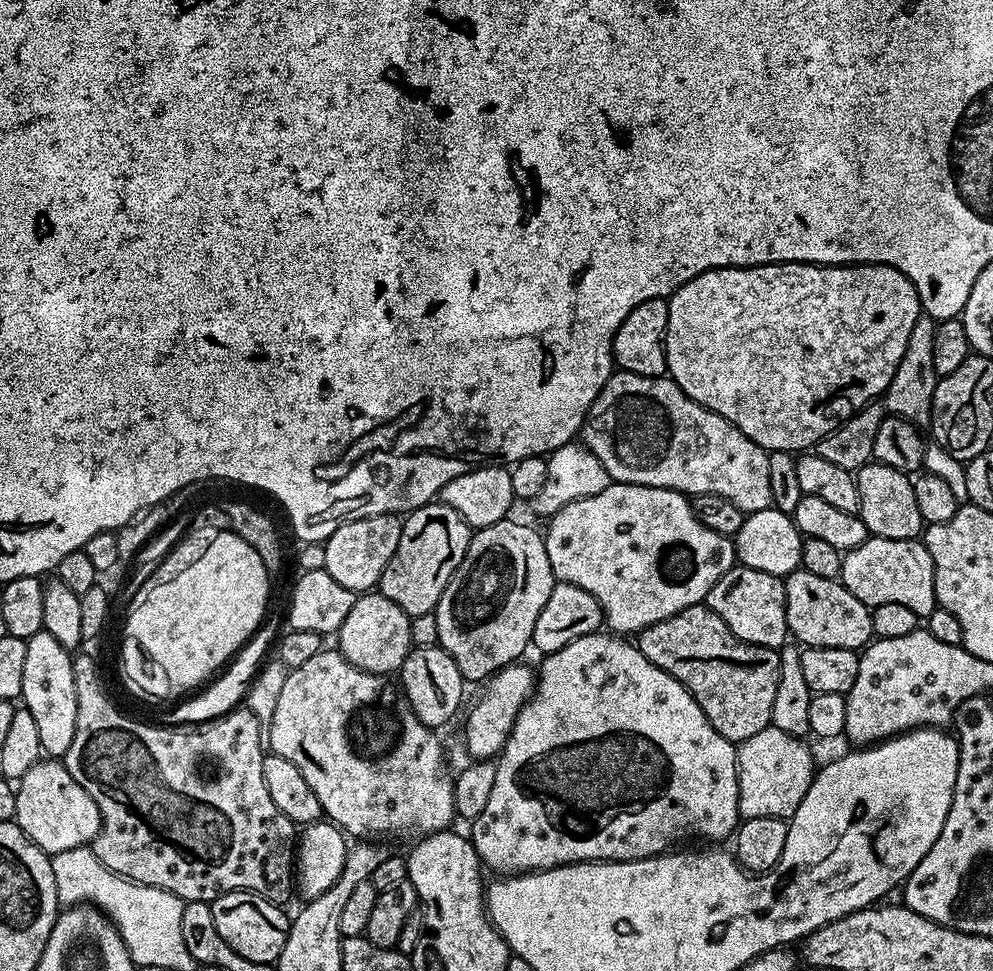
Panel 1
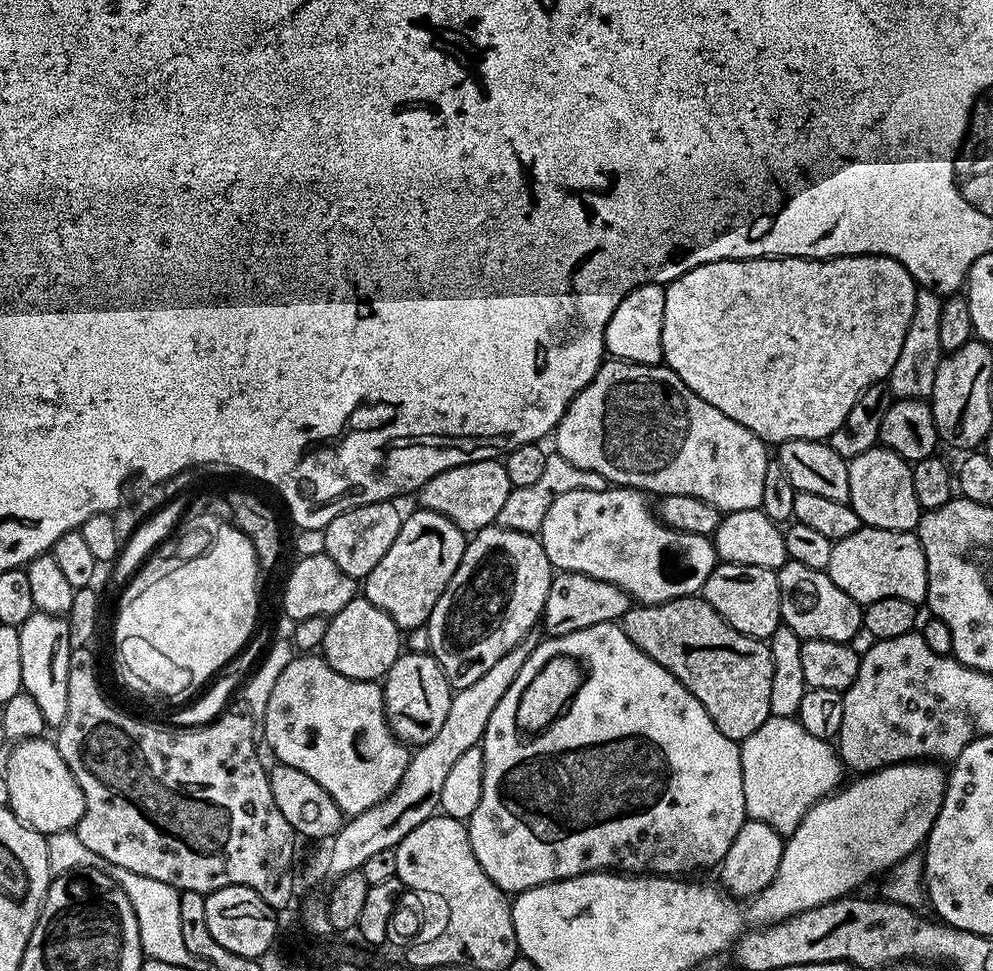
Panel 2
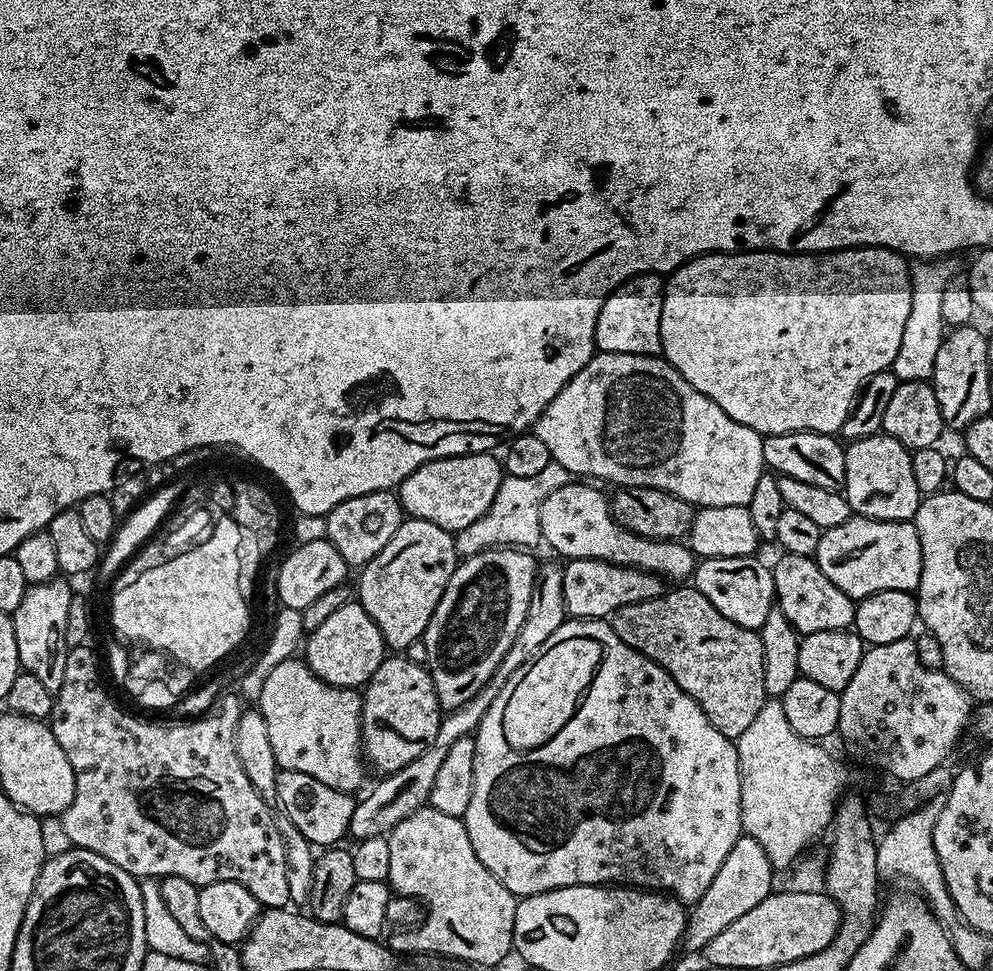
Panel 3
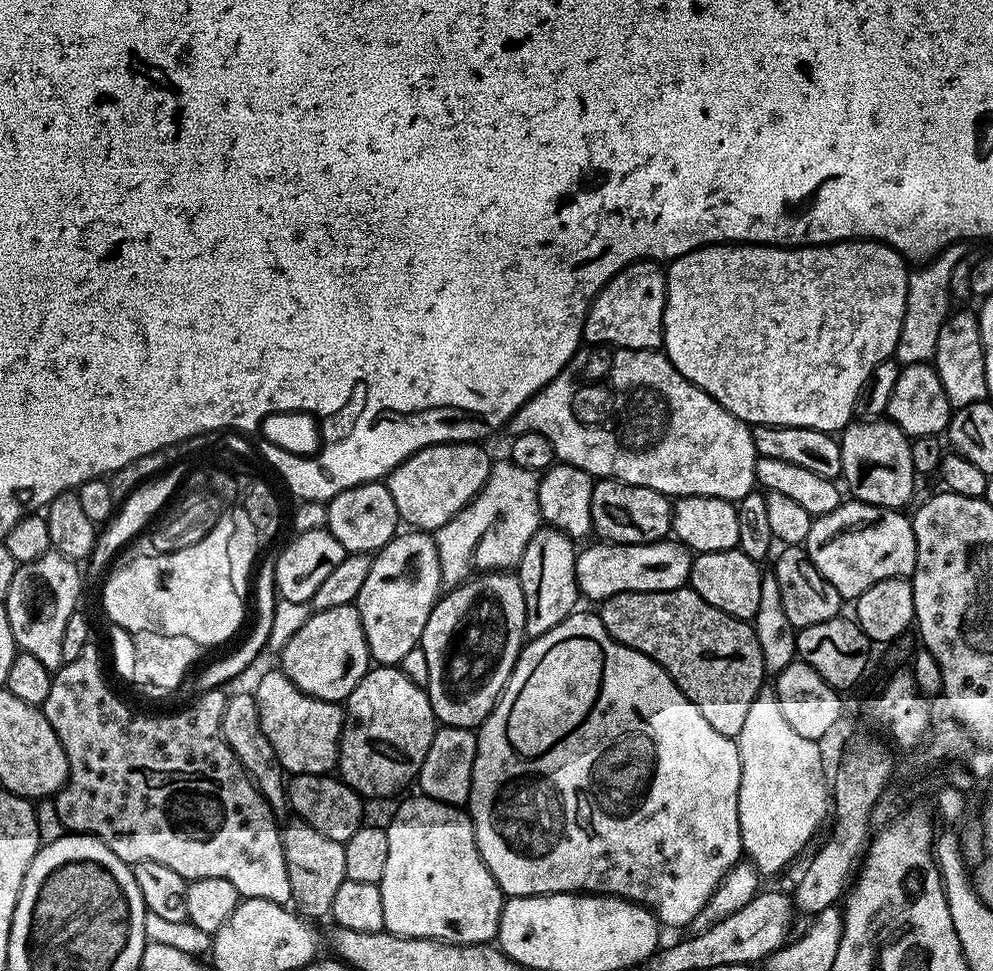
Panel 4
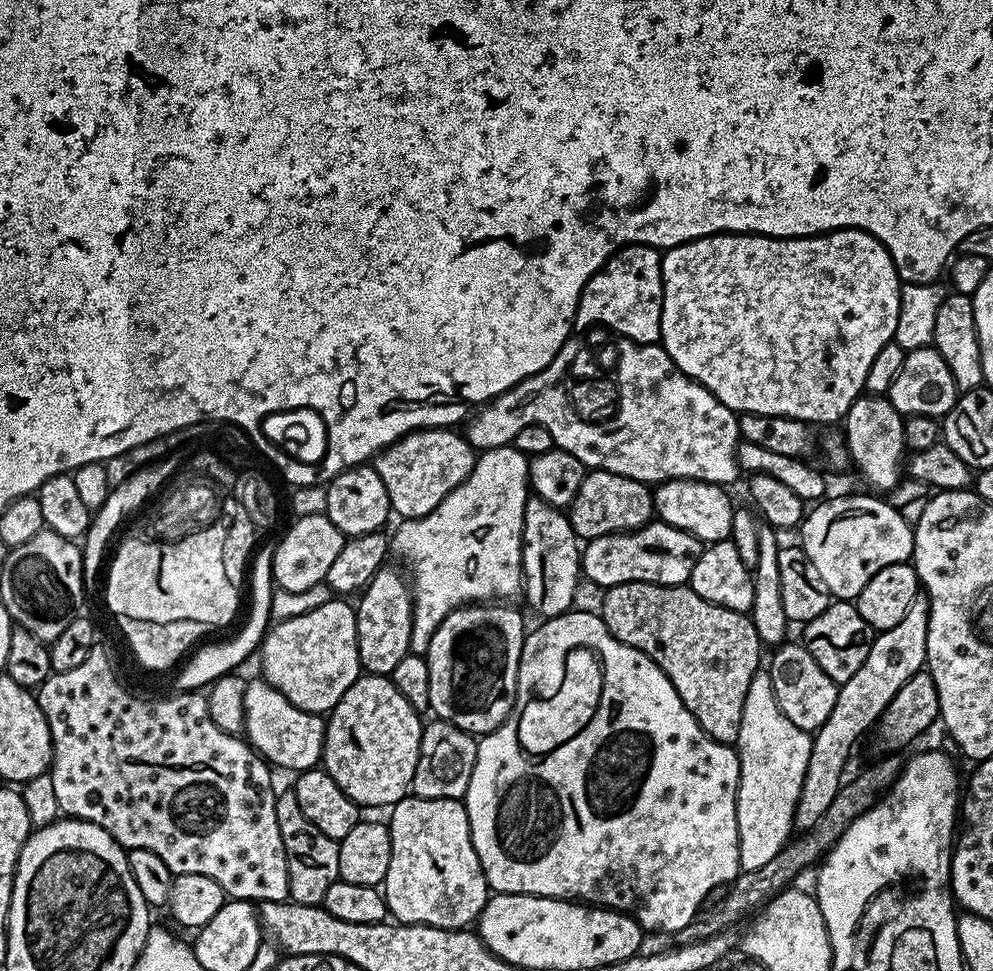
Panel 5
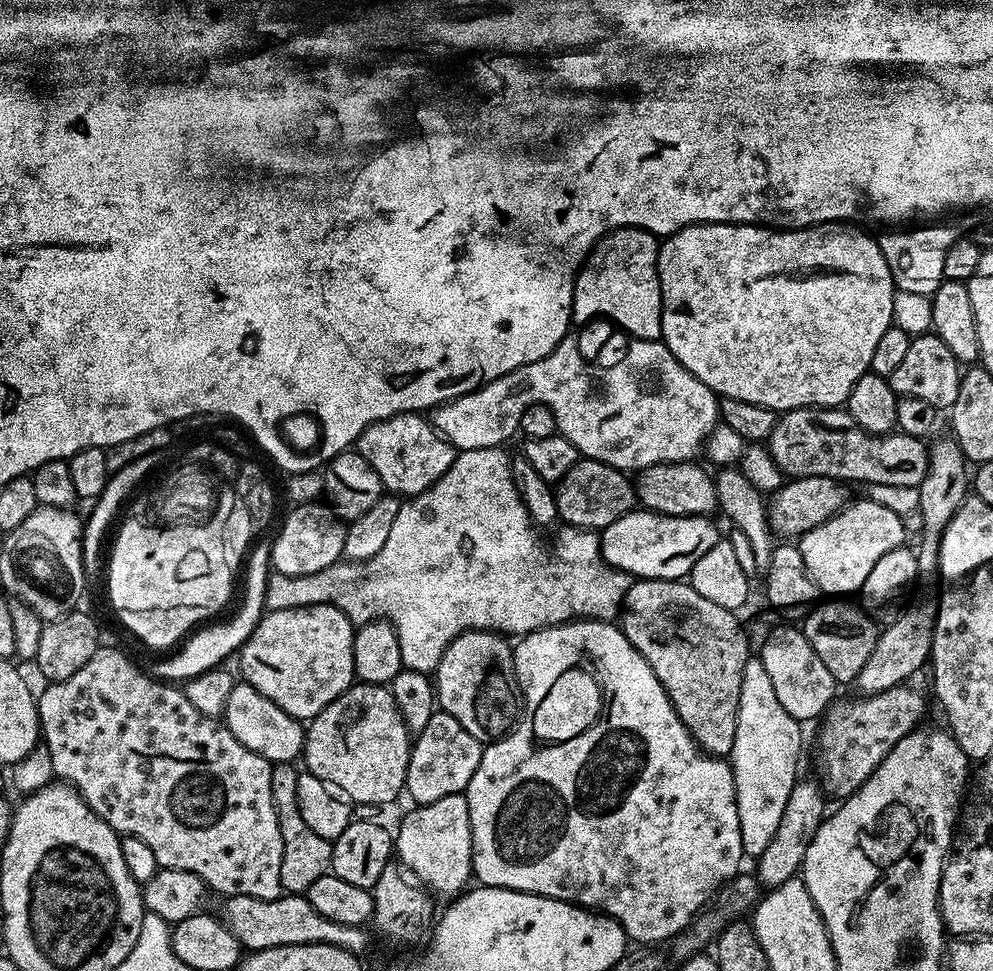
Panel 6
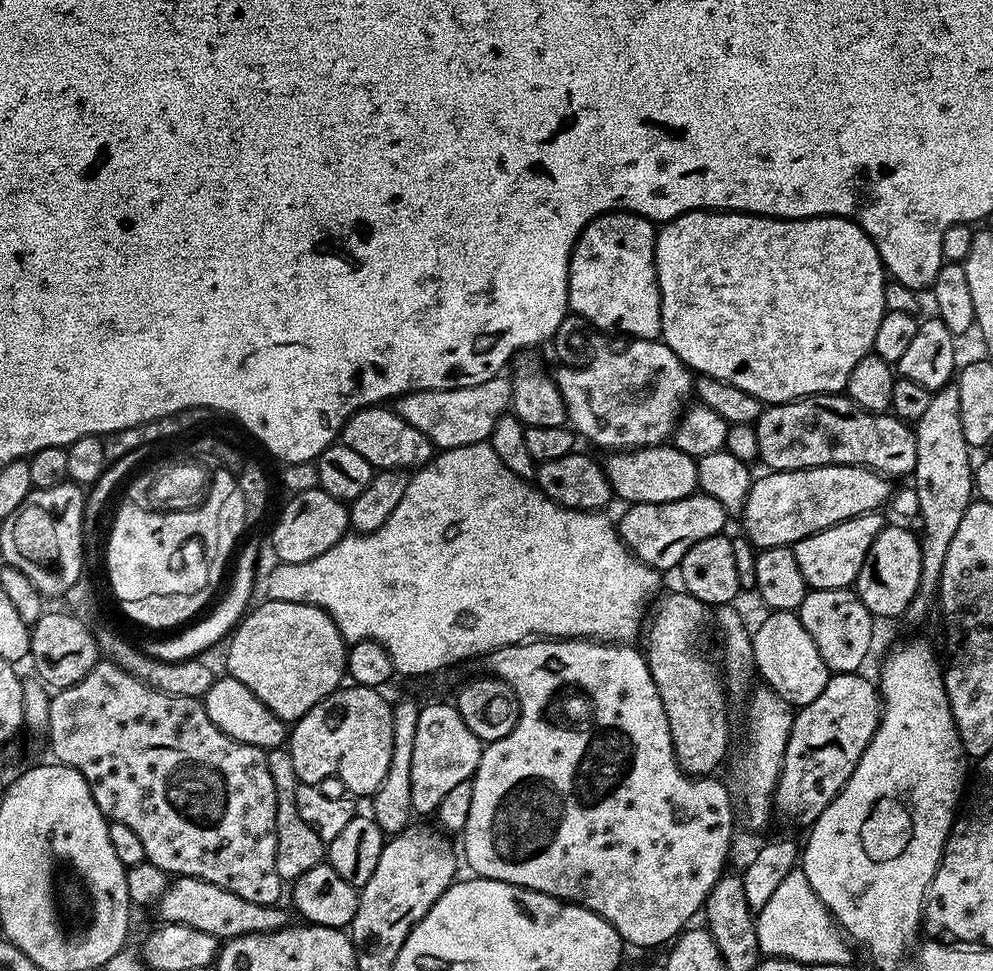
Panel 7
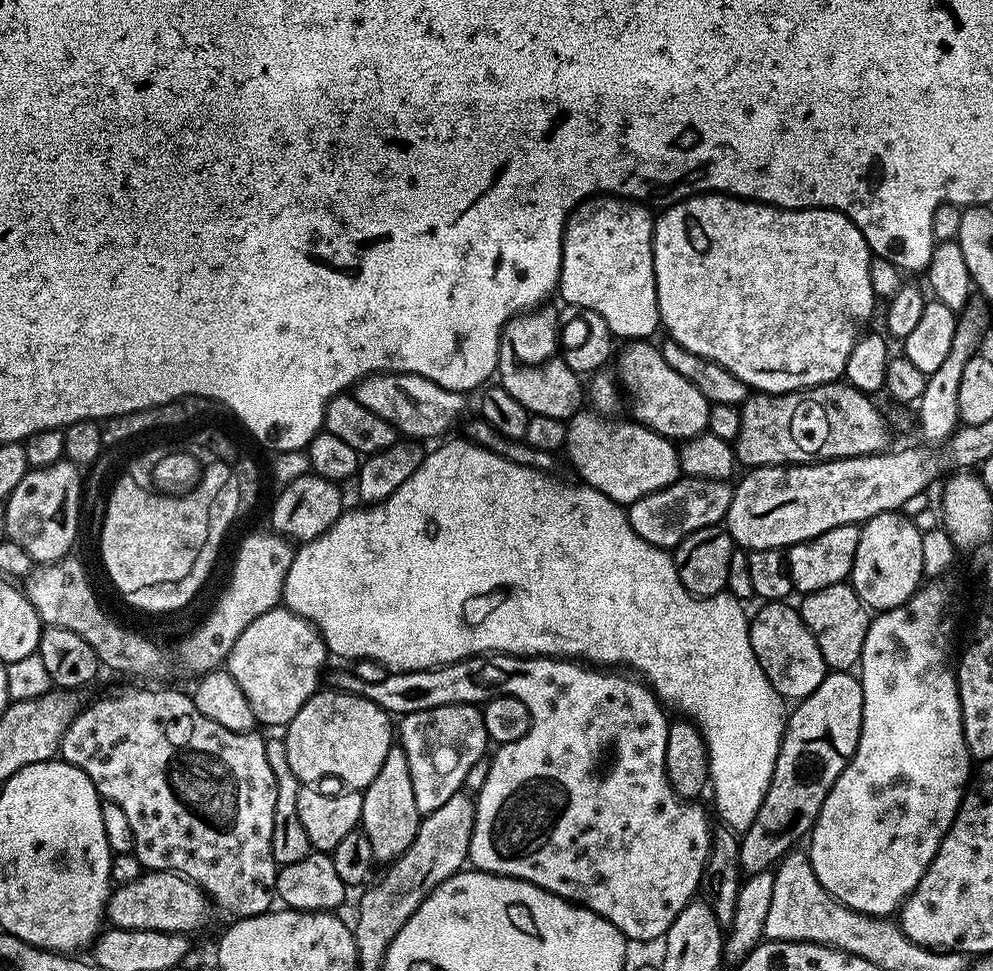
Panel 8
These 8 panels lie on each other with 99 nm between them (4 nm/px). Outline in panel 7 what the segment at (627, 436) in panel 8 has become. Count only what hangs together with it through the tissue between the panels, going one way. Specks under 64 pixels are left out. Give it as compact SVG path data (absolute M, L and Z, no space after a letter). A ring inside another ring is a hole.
M671 443L656 444L653 448L634 448L631 450L616 450L607 461L603 461L604 472L608 475L608 481L613 493L620 496L629 505L633 504L665 504L674 502L678 498L686 498L697 491L696 483L696 460L687 456L682 450L678 450Z

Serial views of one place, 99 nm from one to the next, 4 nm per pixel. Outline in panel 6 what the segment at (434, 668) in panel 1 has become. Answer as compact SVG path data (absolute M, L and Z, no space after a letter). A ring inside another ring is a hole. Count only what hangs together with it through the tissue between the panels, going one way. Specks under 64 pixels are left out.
M356 682L341 696L334 698L334 702L330 702L330 706L326 706L326 710L319 712L307 725L302 764L309 774L339 790L353 805L388 804L405 791L412 741L413 737L409 735L389 689L383 684Z

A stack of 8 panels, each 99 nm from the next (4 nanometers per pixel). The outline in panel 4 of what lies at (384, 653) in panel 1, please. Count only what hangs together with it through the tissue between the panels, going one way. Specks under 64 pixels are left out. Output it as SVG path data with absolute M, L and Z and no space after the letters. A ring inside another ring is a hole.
M355 603L334 606L334 610L312 612L306 626L286 642L278 654L279 671L284 672L306 694L319 700L347 701L349 694L358 686L370 667L366 646L366 634L362 630L362 618Z

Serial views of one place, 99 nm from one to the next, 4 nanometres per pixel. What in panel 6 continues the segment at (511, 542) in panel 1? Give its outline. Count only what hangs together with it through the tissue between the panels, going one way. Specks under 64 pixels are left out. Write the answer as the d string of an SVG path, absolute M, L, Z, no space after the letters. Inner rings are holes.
M474 628L458 634L446 646L434 673L435 703L439 711L458 718L481 742L507 737L522 712L518 685L512 675L513 645L499 632Z

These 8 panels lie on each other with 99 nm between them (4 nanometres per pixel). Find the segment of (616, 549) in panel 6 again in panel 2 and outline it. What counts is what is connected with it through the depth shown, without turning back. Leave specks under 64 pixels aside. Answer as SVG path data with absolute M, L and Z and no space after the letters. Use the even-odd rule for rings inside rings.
M557 571L550 582L550 594L546 594L542 628L548 636L574 634L574 630L586 630L586 626L611 624L623 621L634 601L618 586L602 582L577 572Z

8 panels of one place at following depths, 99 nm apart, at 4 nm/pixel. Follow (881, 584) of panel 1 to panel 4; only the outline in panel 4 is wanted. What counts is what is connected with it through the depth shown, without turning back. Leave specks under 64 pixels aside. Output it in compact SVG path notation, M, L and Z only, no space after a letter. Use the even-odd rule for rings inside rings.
M861 500L841 502L830 514L817 516L806 541L816 569L845 601L855 601L870 586L895 576L911 577L916 569L916 543L911 519L895 508L879 508Z

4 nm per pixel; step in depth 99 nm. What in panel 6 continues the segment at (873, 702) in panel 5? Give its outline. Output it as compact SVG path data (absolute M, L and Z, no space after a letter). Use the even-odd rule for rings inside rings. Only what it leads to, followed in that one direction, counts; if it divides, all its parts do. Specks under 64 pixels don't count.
M955 439L940 440L928 450L928 469L926 478L922 478L920 487L915 493L920 503L920 520L924 523L924 533L920 536L920 548L916 552L916 575L918 583L912 601L889 622L879 629L874 650L870 650L870 658L866 658L866 666L856 676L855 687L861 688L861 693L871 694L890 690L896 685L911 681L911 676L920 667L929 663L932 654L932 639L934 626L938 618L940 605L940 589L938 573L940 563L940 536L946 530L950 518L962 506L962 502L970 492L970 468L964 458L964 451L958 447ZM968 468L969 472L968 472ZM920 584L920 585L919 585ZM797 779L794 790L790 790L786 810L782 810L782 822L778 822L774 838L770 838L770 846L766 846L766 850L762 850L762 854L755 861L754 875L765 889L774 889L782 882L793 879L801 871L806 850L810 842L814 842L814 834L825 818L826 793L815 779L812 780Z

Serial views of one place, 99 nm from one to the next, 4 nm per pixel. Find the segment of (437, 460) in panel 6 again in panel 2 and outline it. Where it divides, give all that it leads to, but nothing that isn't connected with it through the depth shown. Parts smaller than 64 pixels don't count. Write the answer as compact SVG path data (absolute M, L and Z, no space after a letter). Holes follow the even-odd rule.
M499 459L479 460L442 470L442 474L434 474L430 482L420 487L419 507L450 518L450 522L454 522L454 526L458 526L466 534L475 534L496 524L498 514L502 506L506 506L506 498L510 498L512 490L510 477L506 475Z

